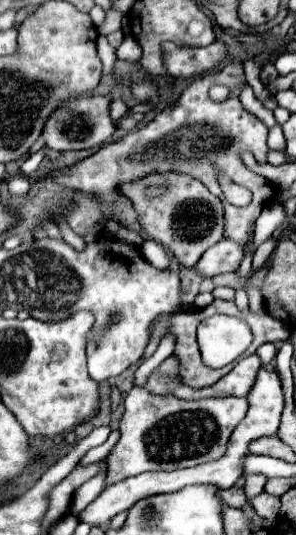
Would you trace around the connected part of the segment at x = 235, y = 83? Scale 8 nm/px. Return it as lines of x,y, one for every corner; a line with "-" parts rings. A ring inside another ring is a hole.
230,61
220,71
214,71
210,75
200,75
192,83
188,83
186,89
182,91
180,99
176,103
168,105
166,109
162,109
142,129
126,133
122,139
104,145
96,155
84,159
82,163
76,163
74,167
70,167
66,171
54,171
52,175
56,177
56,181
60,185
66,185
70,189
84,191
84,193
96,193
104,201
112,201
112,191
116,193
118,183
122,183
122,181
142,179
154,171
160,171
160,173
180,171
180,173
186,173
186,175
202,181
210,189
210,193
214,193
222,199
222,203
226,207
226,223
236,221
238,213
240,215
254,213
246,221
244,219
236,221
236,225
244,227
244,223
248,225
248,221
252,217
258,217
264,203
268,203
268,199
272,199
272,195
276,195
274,185
270,185
264,177
248,171
238,157
240,151
248,149
254,153
258,163
266,163
266,153
268,153
266,125
256,115
246,111
238,99
240,91
246,85
248,85
248,81
244,77
242,63
-
214,81
228,83
228,87
232,89
232,95
228,101
216,103
208,97
208,89
210,89
210,85
214,85
-
216,169
222,169
234,183
240,183
252,191
252,201
246,207
234,207
224,199
218,179
216,179

